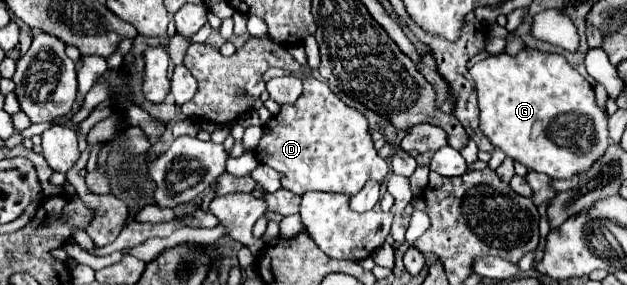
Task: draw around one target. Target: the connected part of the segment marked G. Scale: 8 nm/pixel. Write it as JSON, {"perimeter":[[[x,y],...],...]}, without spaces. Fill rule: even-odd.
{"perimeter":[[[522,49],[518,55],[498,53],[490,55],[470,69],[476,83],[478,105],[480,105],[480,129],[486,137],[502,149],[508,157],[524,163],[532,171],[550,175],[552,179],[570,179],[576,173],[584,175],[590,165],[602,157],[608,137],[608,115],[596,105],[592,85],[568,65],[568,61],[558,53],[540,53],[534,49]]]}

